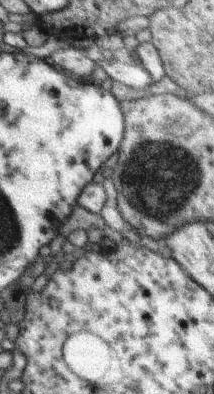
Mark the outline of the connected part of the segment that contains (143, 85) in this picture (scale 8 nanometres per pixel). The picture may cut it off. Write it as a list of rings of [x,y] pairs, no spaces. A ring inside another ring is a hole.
[[[102,60],[97,63],[105,70],[110,82],[121,82],[133,89],[147,89],[154,84],[153,76],[138,61],[126,64],[117,60]]]

